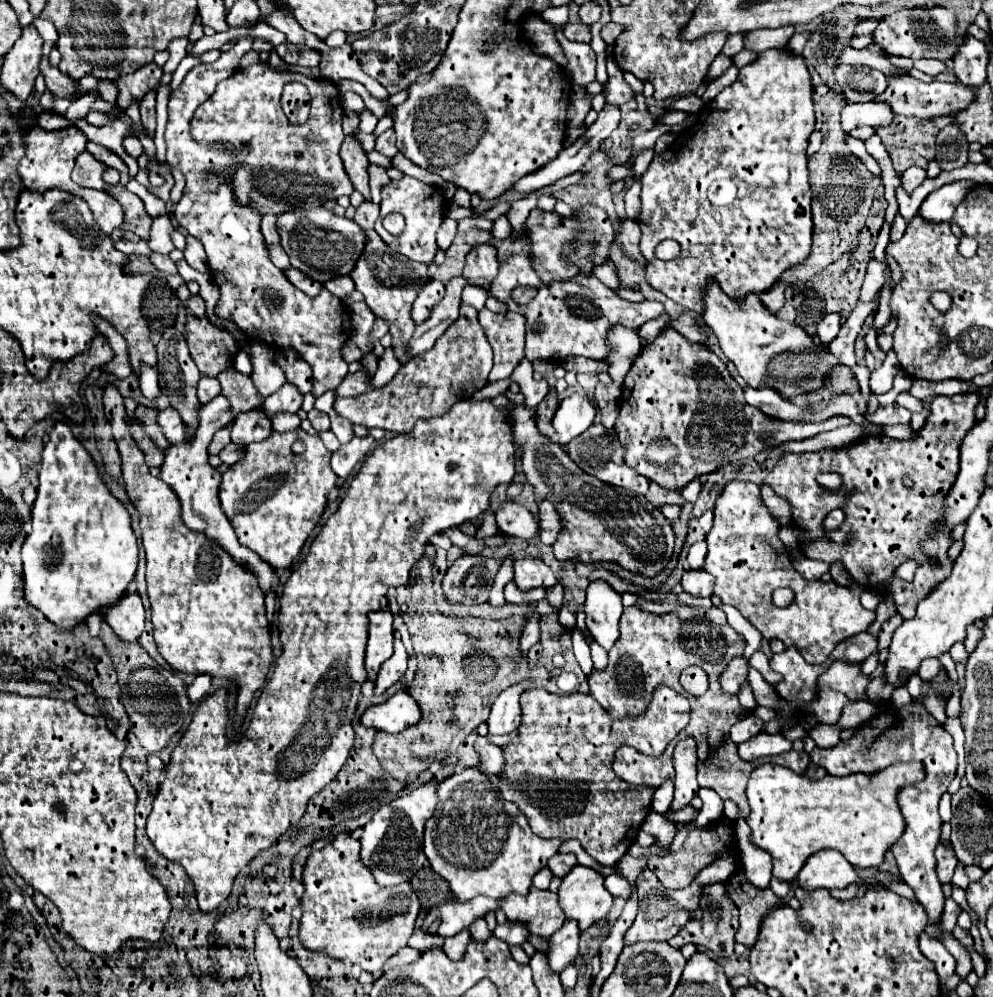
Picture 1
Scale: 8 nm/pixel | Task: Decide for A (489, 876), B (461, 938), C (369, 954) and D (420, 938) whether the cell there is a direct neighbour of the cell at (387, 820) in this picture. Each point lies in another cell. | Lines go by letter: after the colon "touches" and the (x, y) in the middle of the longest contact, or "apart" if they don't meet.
A: touches (426, 822)
B: apart
C: touches (372, 870)
D: apart

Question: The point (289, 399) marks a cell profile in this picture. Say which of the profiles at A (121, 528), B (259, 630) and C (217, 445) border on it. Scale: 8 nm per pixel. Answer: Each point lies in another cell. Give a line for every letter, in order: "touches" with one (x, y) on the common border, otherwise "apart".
A: apart
B: apart
C: apart

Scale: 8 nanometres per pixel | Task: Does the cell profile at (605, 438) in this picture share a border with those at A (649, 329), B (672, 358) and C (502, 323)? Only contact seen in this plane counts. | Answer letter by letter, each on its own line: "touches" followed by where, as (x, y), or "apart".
A: apart
B: touches (624, 456)
C: apart

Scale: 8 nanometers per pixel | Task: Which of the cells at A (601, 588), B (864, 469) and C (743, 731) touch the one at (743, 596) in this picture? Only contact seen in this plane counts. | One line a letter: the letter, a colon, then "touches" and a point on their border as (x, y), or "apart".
A: apart
B: touches (860, 583)
C: apart

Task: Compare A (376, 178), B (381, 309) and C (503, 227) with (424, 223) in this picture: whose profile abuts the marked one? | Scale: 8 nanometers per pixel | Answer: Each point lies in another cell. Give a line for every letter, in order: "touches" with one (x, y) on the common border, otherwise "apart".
A: touches (381, 190)
B: touches (398, 252)
C: apart

